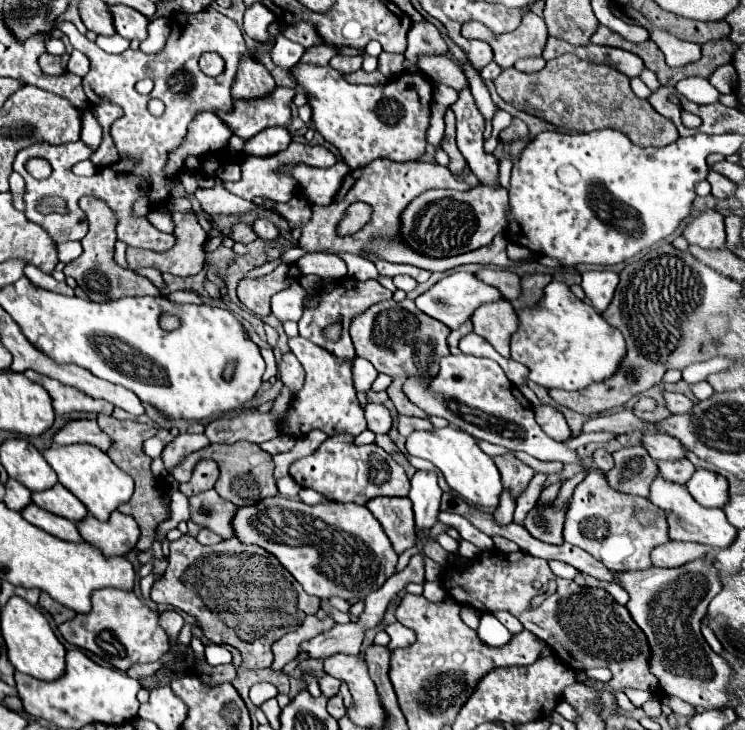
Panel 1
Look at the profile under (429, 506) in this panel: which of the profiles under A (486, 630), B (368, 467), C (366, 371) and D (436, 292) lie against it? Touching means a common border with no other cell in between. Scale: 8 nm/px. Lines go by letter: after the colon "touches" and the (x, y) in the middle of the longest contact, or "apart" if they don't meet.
A: apart
B: touches (410, 488)
C: apart
D: apart

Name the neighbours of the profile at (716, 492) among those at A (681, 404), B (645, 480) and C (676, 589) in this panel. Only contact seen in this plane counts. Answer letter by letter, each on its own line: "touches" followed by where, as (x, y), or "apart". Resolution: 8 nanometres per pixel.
A: apart
B: apart
C: apart

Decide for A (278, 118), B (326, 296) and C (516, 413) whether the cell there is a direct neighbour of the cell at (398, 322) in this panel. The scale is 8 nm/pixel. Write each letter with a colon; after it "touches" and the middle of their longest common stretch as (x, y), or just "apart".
A: apart
B: touches (357, 316)
C: touches (424, 378)

